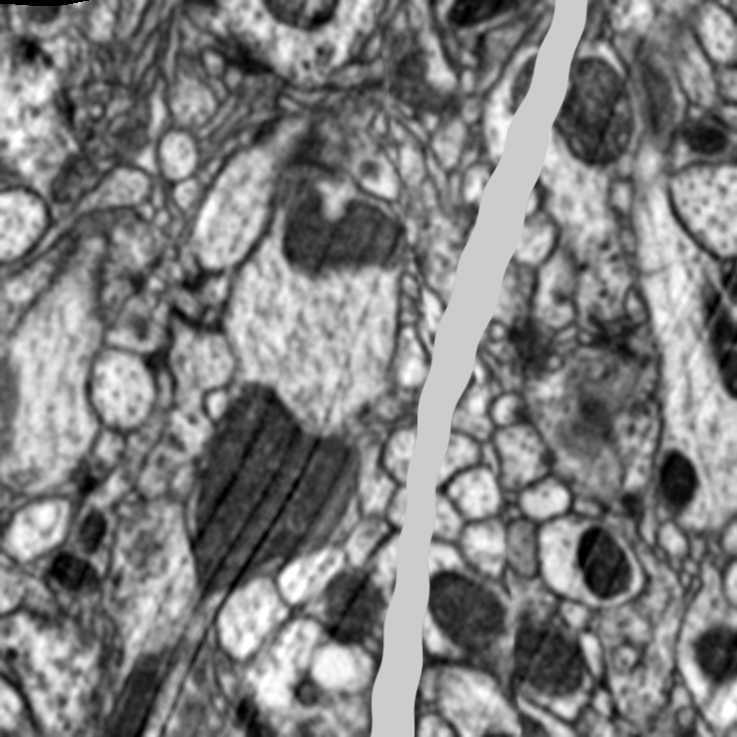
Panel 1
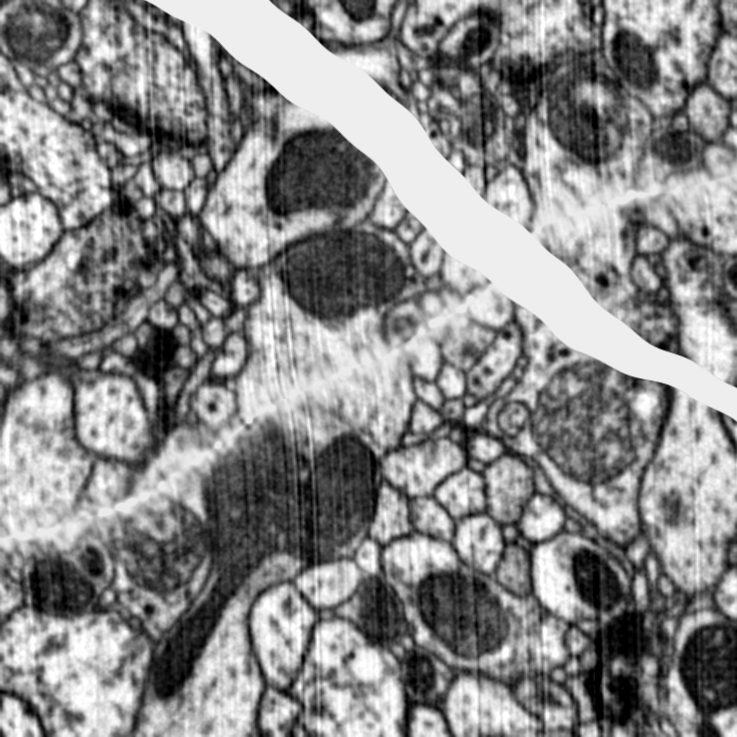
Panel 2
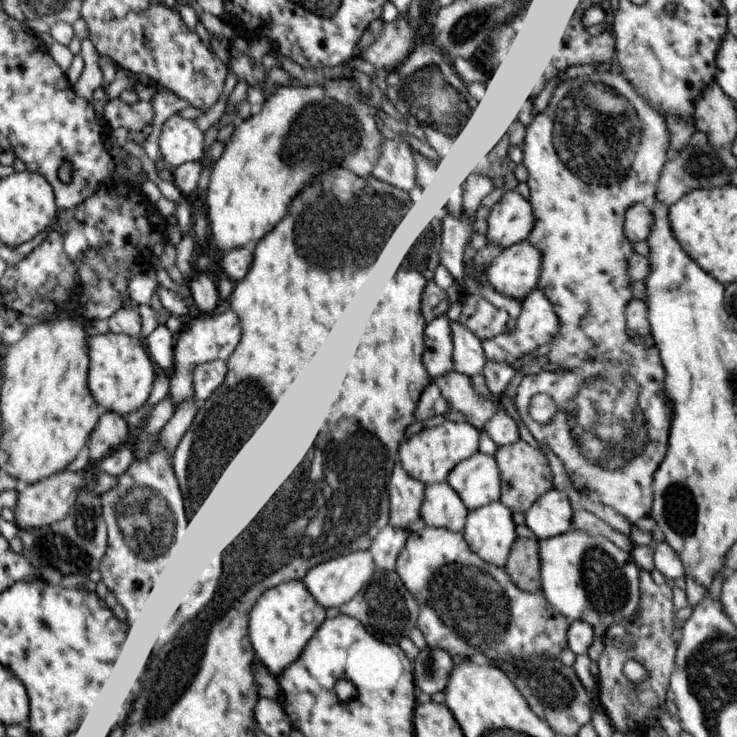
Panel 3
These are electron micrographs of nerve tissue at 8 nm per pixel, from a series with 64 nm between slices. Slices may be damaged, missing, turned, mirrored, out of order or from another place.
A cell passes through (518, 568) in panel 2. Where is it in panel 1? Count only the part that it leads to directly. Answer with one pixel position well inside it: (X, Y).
(519, 549)

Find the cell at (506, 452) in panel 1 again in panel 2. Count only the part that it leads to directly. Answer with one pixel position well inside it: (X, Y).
(511, 485)

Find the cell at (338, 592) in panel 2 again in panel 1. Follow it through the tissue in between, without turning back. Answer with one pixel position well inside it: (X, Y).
(301, 579)

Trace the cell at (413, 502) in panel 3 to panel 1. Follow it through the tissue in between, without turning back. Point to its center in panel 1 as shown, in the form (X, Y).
(376, 487)

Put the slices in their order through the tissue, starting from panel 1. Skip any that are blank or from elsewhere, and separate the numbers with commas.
1, 3, 2

